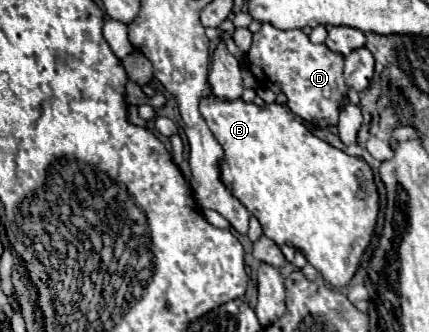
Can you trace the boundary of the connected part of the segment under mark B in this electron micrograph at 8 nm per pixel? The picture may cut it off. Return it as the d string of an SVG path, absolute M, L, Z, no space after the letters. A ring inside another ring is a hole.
M204 96L200 100L200 114L224 150L224 158L220 162L222 184L226 184L230 194L258 218L264 236L274 240L278 246L292 244L294 248L300 248L308 262L332 286L348 284L358 268L364 248L370 242L378 218L378 192L370 166L362 158L348 156L316 138L304 122L300 122L286 106L276 102L256 106L242 98L220 100L216 96Z

